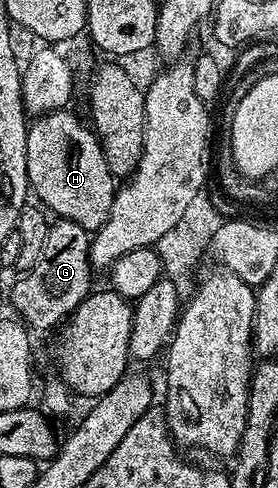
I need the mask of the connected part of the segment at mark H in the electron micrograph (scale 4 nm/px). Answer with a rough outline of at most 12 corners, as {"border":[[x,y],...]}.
{"border":[[71,113],[27,130],[38,203],[94,234],[117,177],[99,138]]}

